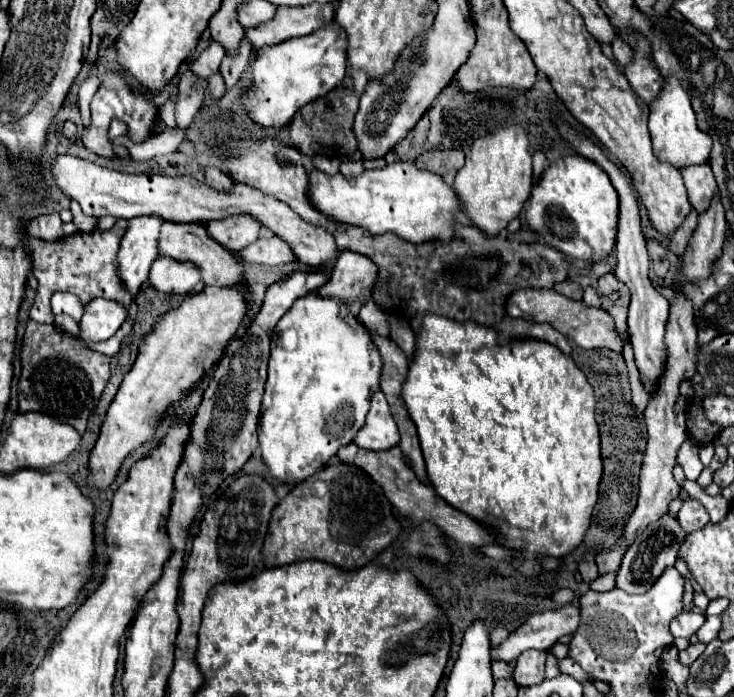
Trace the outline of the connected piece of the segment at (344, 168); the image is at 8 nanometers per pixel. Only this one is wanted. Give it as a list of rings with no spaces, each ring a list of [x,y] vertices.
[[[346,160],[340,164],[340,174],[344,174],[346,178],[354,178],[358,176],[360,172],[364,172],[362,168],[362,162],[356,162],[356,160]]]

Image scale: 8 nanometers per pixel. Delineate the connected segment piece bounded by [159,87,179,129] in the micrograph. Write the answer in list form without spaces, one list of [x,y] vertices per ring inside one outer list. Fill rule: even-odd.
[[[178,87],[174,89],[168,101],[160,108],[159,113],[163,118],[163,121],[167,128],[175,129],[176,121],[175,121],[175,104],[178,97]]]

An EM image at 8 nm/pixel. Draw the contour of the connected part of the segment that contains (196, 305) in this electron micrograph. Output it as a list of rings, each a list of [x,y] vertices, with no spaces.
[[[208,286],[200,294],[186,296],[186,300],[178,308],[168,310],[168,314],[164,314],[156,322],[156,326],[140,342],[138,358],[132,364],[130,372],[124,376],[108,412],[106,412],[106,418],[104,418],[102,428],[100,428],[100,438],[90,452],[90,464],[88,464],[90,466],[90,472],[88,472],[88,484],[90,486],[106,488],[114,482],[122,460],[134,448],[142,446],[144,442],[148,442],[154,436],[154,432],[158,428],[158,422],[162,418],[162,412],[166,412],[166,408],[174,400],[182,400],[202,380],[206,370],[210,370],[212,364],[222,356],[224,346],[236,334],[236,330],[238,330],[242,318],[246,316],[246,312],[248,312],[248,306],[244,302],[242,286],[234,286],[234,288],[210,288]]]

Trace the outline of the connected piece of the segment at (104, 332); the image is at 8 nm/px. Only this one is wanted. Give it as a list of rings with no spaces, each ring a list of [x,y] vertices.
[[[94,298],[86,308],[80,320],[80,340],[100,342],[114,336],[114,332],[128,318],[128,308],[120,306],[114,300]]]

